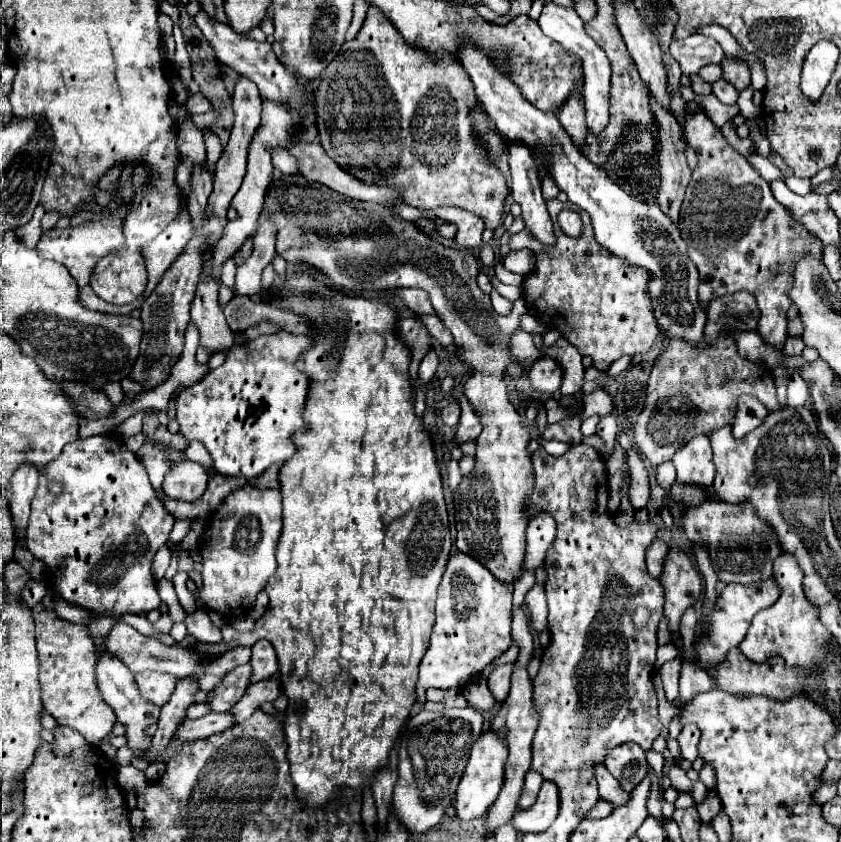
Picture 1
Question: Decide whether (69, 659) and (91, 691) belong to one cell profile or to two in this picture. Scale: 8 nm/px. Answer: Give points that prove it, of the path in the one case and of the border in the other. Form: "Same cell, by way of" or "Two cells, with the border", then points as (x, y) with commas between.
Same cell, by way of (77, 660)

